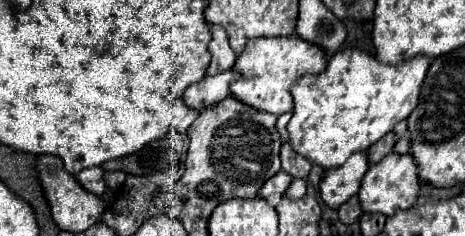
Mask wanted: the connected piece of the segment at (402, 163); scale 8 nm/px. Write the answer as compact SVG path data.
M391 152L389 156L385 156L381 162L373 164L363 180L361 180L361 188L359 188L359 204L363 208L363 212L369 214L383 214L383 216L393 216L395 210L407 210L415 204L419 196L419 176L417 176L417 166L411 158L411 154L395 154Z

